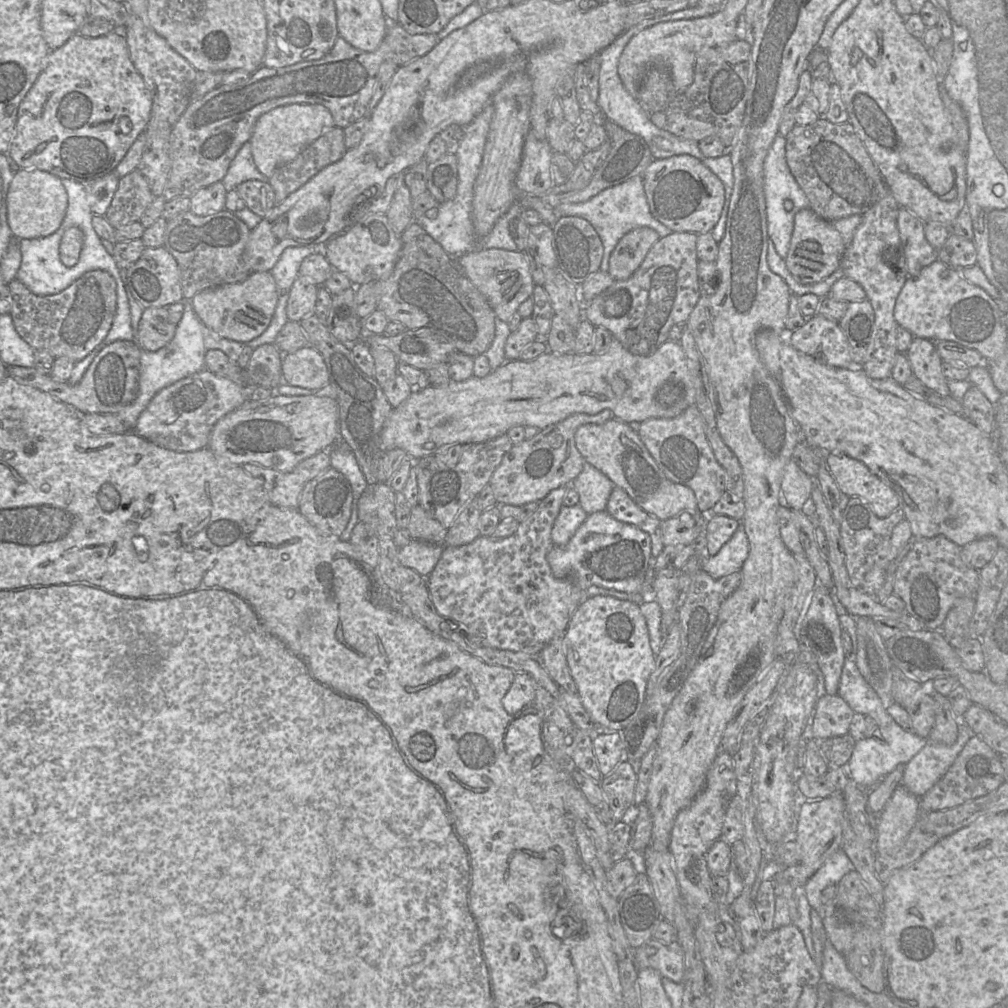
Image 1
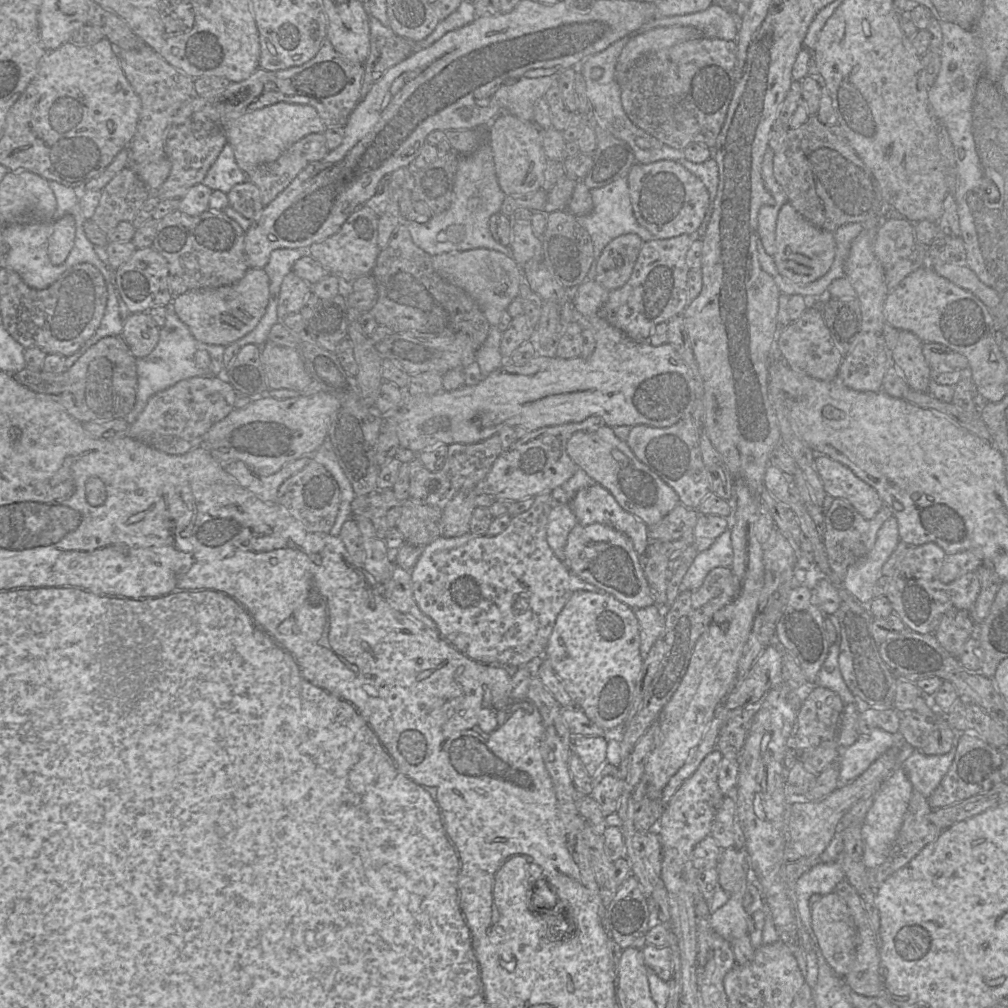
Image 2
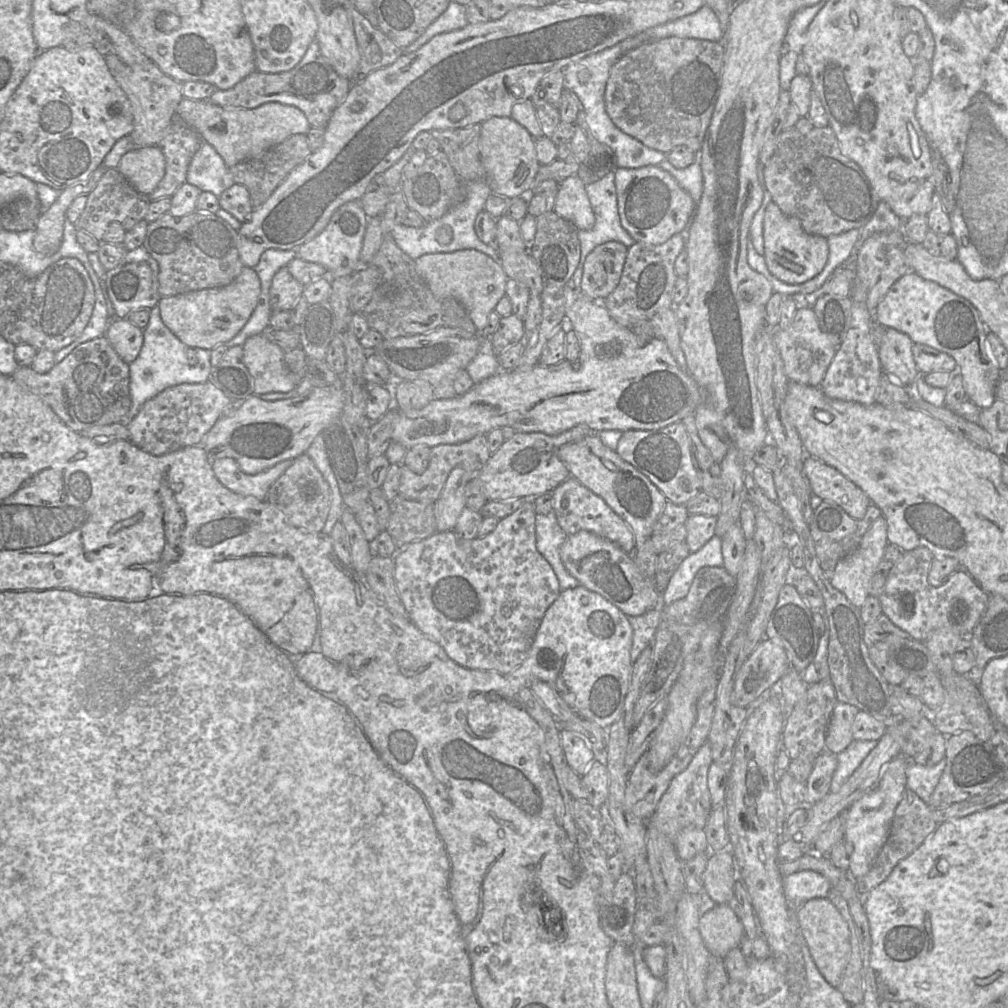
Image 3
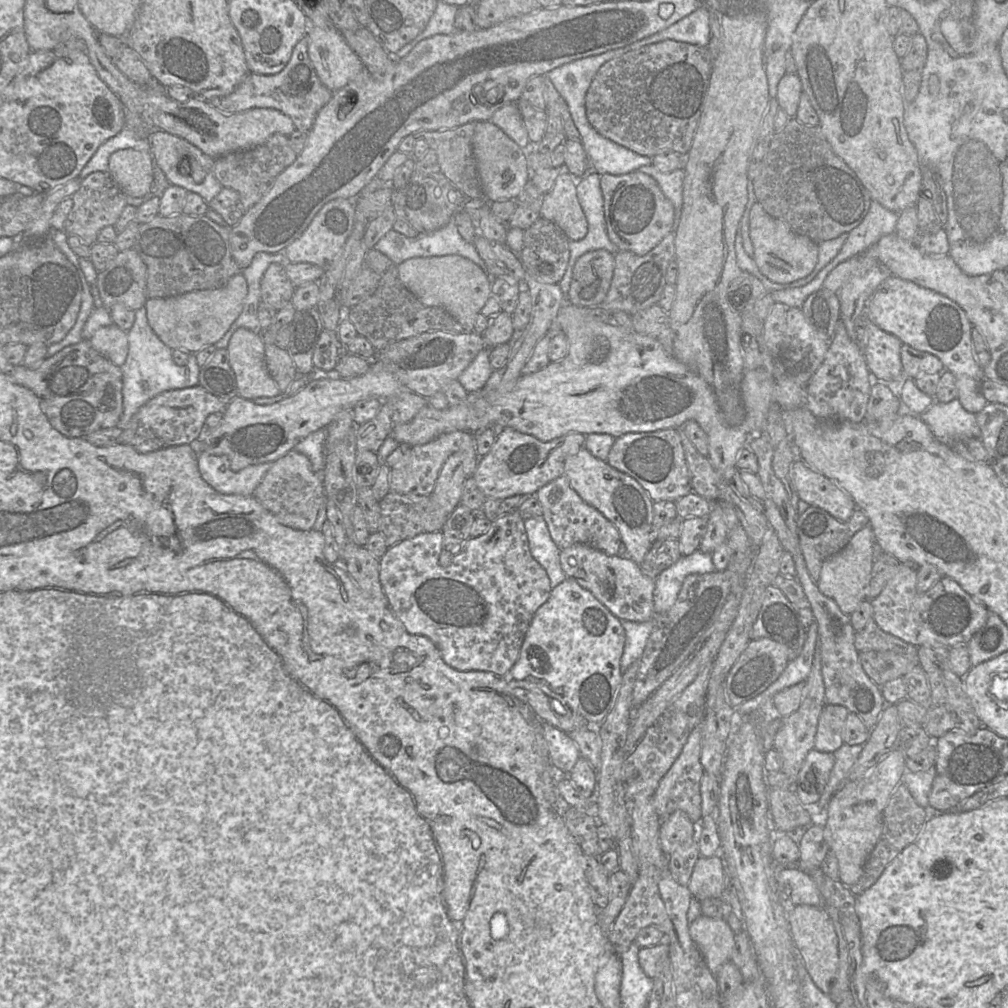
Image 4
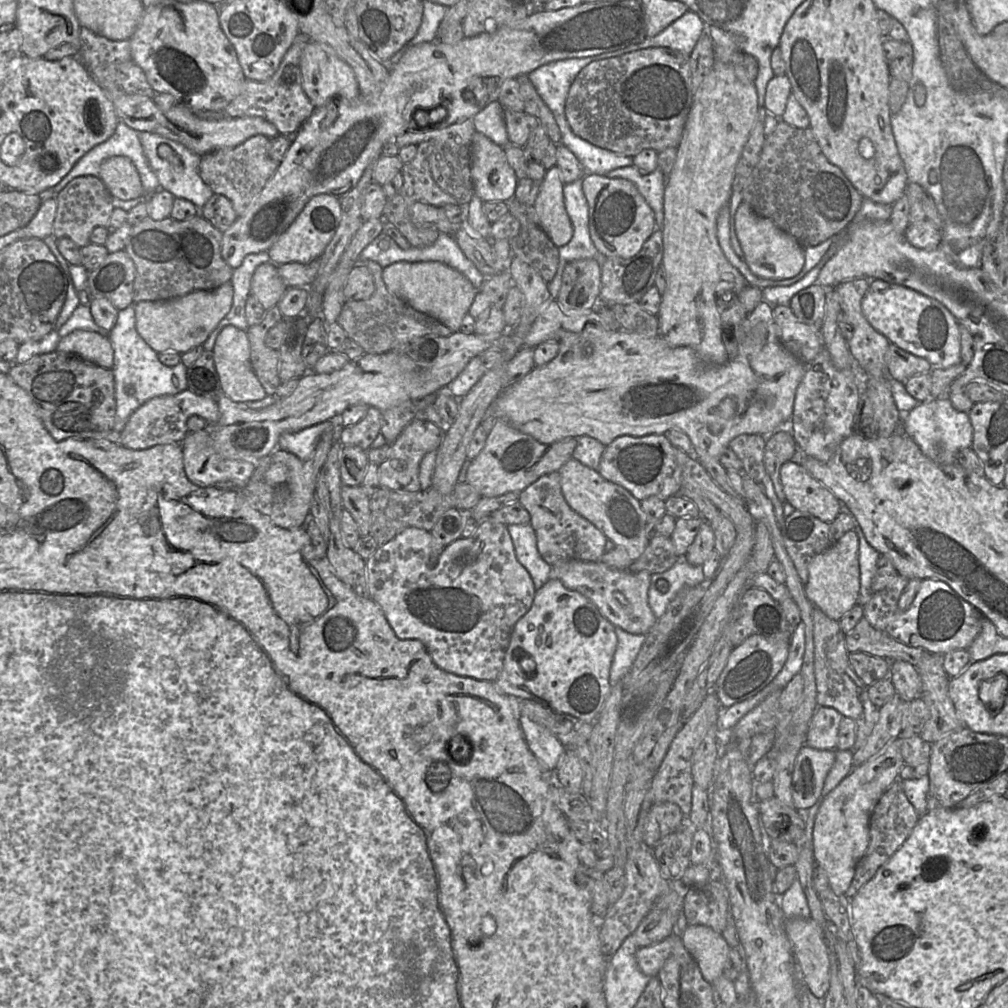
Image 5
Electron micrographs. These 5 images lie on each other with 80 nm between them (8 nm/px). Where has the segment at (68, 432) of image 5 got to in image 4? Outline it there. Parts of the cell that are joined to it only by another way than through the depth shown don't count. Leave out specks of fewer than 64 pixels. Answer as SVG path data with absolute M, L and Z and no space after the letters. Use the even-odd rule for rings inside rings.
M90 340L66 346L40 365L16 365L10 377L37 396L51 425L67 437L84 438L94 431L115 427L122 416L121 368L101 355Z

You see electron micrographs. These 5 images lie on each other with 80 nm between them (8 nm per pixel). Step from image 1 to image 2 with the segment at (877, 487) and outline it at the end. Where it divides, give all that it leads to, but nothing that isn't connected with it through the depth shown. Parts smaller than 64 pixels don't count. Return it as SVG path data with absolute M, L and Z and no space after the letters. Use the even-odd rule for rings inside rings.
M817 455L815 467L827 495L846 499L864 518L873 518L884 506L877 491L840 462Z

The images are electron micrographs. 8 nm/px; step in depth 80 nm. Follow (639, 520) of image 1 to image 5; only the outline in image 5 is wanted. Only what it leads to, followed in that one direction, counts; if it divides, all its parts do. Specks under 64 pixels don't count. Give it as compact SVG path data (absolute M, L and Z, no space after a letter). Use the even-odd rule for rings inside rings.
M558 472L541 476L519 492L519 503L530 515L529 524L535 535L541 557L551 566L562 561L599 561L611 544L604 533L590 521L575 512L566 502Z

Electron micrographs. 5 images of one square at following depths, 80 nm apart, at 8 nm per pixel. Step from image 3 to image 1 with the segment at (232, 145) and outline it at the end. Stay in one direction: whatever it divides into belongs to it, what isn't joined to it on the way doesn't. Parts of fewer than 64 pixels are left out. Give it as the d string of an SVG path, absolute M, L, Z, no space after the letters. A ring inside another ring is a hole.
M289 104L259 117L248 141L257 169L266 177L294 160L305 148L334 126L331 112L320 104Z

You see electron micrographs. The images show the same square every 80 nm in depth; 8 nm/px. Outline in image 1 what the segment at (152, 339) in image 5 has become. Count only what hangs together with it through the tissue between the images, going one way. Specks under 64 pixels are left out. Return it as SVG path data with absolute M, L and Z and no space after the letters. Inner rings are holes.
M269 271L252 272L241 282L203 290L194 295L189 303L192 310L210 331L221 338L246 343L260 336L268 328L278 303L278 291L275 279Z

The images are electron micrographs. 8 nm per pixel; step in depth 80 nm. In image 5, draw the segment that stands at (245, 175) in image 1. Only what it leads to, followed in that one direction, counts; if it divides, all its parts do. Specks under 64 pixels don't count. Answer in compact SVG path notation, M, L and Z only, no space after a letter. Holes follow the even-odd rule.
M147 131L139 132L139 139L150 166L157 176L160 189L172 193L175 198L186 199L192 202L198 209L201 209L214 194L199 175L201 156L182 143L156 133Z

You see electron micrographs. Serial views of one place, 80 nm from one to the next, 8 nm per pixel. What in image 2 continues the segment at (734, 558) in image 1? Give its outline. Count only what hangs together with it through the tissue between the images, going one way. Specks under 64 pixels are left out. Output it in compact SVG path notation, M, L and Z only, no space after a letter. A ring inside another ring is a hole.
M728 529L707 550L697 554L681 582L680 593L697 589L712 569L731 567L732 563L733 548L731 533Z

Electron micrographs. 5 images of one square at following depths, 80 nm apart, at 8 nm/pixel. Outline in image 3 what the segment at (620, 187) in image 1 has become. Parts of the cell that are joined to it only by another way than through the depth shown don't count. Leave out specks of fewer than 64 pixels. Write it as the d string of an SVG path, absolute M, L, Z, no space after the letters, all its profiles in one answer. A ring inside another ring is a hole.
M611 172L599 181L586 185L585 190L587 192L595 215L595 223L590 230L582 230L578 232L578 238L581 247L581 258L576 271L566 284L570 289L570 306L572 305L576 297L580 294L580 281L582 276L583 261L590 252L592 252L597 246L610 241L621 242L627 247L630 247L637 243L621 225L617 207L617 193L614 174Z

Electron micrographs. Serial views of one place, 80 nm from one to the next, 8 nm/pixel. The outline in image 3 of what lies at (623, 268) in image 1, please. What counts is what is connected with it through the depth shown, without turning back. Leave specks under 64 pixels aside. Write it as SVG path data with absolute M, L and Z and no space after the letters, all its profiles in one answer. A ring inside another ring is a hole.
M618 241L597 246L583 261L580 291L586 297L604 300L619 284L628 247Z

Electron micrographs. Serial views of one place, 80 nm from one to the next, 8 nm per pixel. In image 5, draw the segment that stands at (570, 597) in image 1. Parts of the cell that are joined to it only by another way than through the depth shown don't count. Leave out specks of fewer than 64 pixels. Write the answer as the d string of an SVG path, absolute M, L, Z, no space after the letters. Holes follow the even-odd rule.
M483 520L478 523L476 531L469 537L457 539L444 548L436 549L436 541L430 531L418 528L407 528L379 546L375 553L366 559L367 596L383 611L389 625L400 639L421 641L428 650L433 662L442 670L464 677L481 681L494 682L500 674L506 650L509 646L512 630L517 621L524 616L532 606L537 588L526 570L517 560L514 545L508 531L508 526L494 520Z

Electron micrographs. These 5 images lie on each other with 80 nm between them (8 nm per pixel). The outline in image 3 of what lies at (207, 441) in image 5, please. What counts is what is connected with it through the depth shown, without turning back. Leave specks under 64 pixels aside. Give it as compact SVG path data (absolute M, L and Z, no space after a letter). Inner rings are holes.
M232 458L212 459L212 469L220 483L229 490L250 495L265 501L272 484L292 465L293 460L282 461L275 466L256 473L243 472Z

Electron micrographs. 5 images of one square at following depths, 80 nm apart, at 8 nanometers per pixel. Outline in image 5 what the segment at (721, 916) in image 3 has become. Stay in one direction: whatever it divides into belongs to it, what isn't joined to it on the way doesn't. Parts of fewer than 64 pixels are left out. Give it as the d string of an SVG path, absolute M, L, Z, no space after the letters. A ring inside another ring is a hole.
M694 925L682 929L675 937L695 960L704 980L713 984L722 975L730 954L722 933Z

